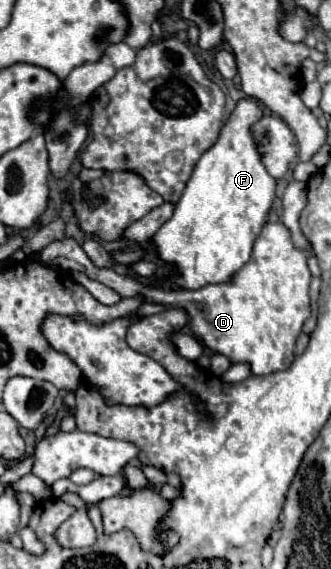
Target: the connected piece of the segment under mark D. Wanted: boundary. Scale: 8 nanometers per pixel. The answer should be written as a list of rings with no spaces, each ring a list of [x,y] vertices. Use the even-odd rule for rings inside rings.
[[[266,222],[254,242],[252,258],[234,274],[230,282],[208,284],[200,290],[166,290],[146,288],[144,284],[120,276],[110,268],[98,268],[84,254],[74,238],[62,238],[50,242],[40,252],[40,262],[60,270],[78,270],[98,280],[120,296],[144,294],[146,302],[162,302],[166,306],[184,308],[190,316],[192,332],[204,342],[206,348],[224,354],[230,362],[250,362],[252,374],[266,376],[278,370],[286,370],[294,360],[294,342],[302,332],[302,324],[310,316],[310,270],[306,254],[292,244],[290,230],[282,222]]]

